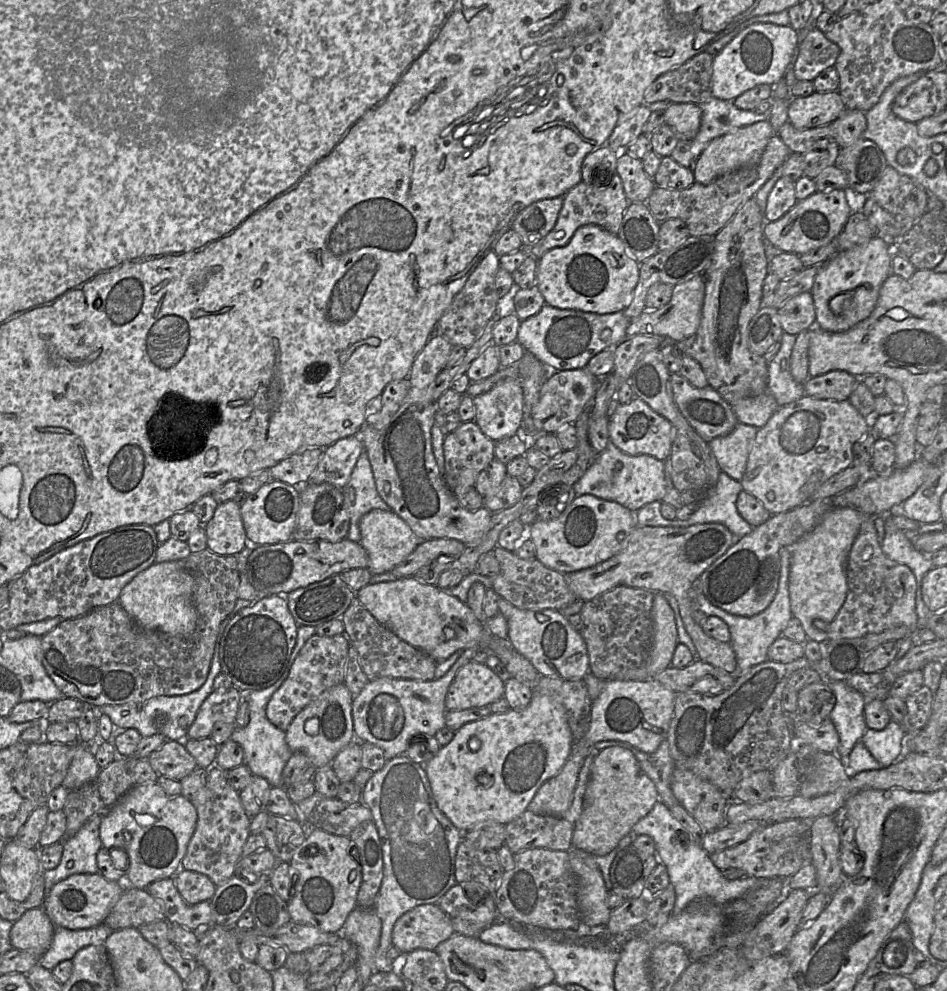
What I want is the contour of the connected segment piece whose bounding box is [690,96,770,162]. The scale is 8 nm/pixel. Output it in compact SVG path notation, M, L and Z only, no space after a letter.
M713 96L698 105L701 109L700 128L694 139L690 141L690 151L694 162L714 138L734 133L741 127L770 119L770 109L765 113L757 114L752 110L737 108L733 101Z

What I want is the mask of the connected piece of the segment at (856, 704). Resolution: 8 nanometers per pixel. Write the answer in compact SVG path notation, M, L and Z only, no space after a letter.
M827 680L827 684L836 697L836 703L830 713L830 719L839 735L839 745L835 754L846 760L868 729L864 708L870 700L845 681Z

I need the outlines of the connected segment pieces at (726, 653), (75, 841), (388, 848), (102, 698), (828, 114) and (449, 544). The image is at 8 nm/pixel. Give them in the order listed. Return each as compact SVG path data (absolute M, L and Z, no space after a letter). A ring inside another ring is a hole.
M705 523L688 527L636 526L623 540L623 548L611 558L586 569L564 573L567 584L577 599L587 601L617 586L639 587L654 593L671 594L678 602L684 627L690 635L697 659L714 667L734 673L737 667L735 652L730 642L720 642L706 635L691 614L692 589L700 575L721 557L735 542L734 535L722 524Z
M102 815L93 816L78 832L63 842L63 854L58 866L45 870L45 896L59 881L74 874L97 874L97 853L102 848L100 824Z
M406 754L388 760L381 770L373 774L362 790L362 803L373 815L372 821L377 827L383 852L383 880L373 906L382 922L380 943L375 954L375 971L390 972L393 960L387 957L387 951L392 946L396 921L416 906L436 904L450 888L459 884L455 877L455 861L463 832L438 808L424 766L413 762Z
M205 549L205 550L203 550L201 552L198 552L198 553L192 553L191 552L191 554L186 559L184 559L184 560L175 560L175 561L184 561L185 567L188 570L188 572L190 573L190 575L192 577L192 580L193 580L193 602L194 602L194 605L196 607L196 610L197 610L197 625L196 625L196 628L193 631L193 633L189 636L176 637L176 636L172 636L172 635L163 633L161 631L145 629L145 628L141 627L140 625L138 625L128 615L128 613L123 609L123 607L118 602L115 602L115 603L112 603L112 604L109 604L109 605L106 605L106 606L95 608L95 609L91 610L90 612L88 612L88 613L86 613L82 616L76 617L76 618L63 620L54 629L52 629L50 632L46 633L45 635L43 635L41 637L40 647L41 647L41 661L42 661L43 667L45 668L46 673L53 680L55 685L59 688L59 690L63 693L63 695L65 697L85 701L85 702L89 703L91 705L91 707L99 707L99 706L104 706L104 705L124 705L124 704L130 704L130 703L141 703L141 702L147 701L147 700L149 700L153 697L157 697L157 696L185 695L185 694L192 693L192 692L198 690L201 686L203 686L203 684L207 680L208 673L210 671L210 667L211 667L211 663L212 663L212 658L213 658L213 654L214 654L214 649L215 649L215 645L216 645L220 625L221 625L222 621L226 618L226 616L234 609L234 607L236 605L236 601L239 599L239 597L238 597L238 588L239 588L239 584L240 584L239 564L238 564L238 560L237 560L236 555L219 555L217 553L213 553L209 549Z
M838 91L813 92L806 97L794 97L788 106L788 121L798 129L810 129L834 122L846 109Z
M449 538L420 541L414 551L391 571L399 579L413 576L419 569L429 565L441 555L460 556L466 546L459 540Z

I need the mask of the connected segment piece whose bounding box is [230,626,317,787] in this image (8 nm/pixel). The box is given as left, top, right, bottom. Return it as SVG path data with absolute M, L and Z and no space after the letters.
M314 626L298 627L296 644L282 676L272 686L263 690L250 692L247 695L250 721L246 727L236 727L230 737L232 741L238 743L243 748L244 764L250 769L252 774L265 778L272 787L283 787L282 771L293 752L286 743L285 731L278 729L268 720L266 716L266 707L272 695L287 679L291 667L303 645L310 637L316 634L316 628L317 627Z

